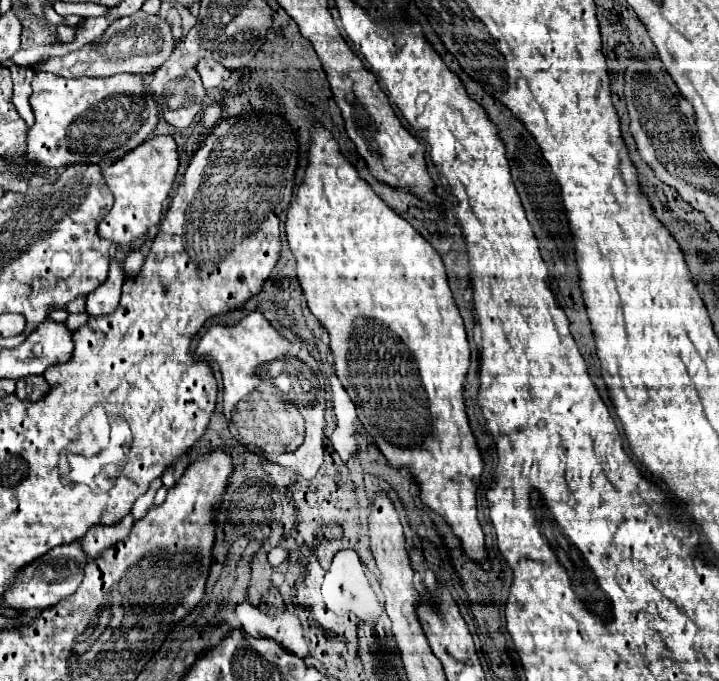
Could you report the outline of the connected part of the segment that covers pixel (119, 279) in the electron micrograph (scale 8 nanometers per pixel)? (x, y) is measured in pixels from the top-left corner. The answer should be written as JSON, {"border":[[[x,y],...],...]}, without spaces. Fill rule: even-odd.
{"border":[[[116,262],[110,264],[108,278],[86,296],[86,314],[88,316],[104,316],[112,314],[120,302],[120,288],[124,284],[124,272],[126,276],[134,276],[140,268],[124,268]]]}

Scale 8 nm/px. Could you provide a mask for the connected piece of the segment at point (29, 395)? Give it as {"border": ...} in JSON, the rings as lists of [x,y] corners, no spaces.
{"border":[[[26,376],[16,380],[16,396],[20,400],[40,400],[50,392],[50,384],[44,376]]]}

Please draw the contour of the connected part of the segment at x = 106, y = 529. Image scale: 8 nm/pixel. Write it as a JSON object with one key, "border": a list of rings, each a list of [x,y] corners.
{"border":[[[132,514],[124,516],[124,520],[120,520],[118,524],[112,524],[112,526],[92,526],[90,532],[80,540],[80,546],[86,554],[88,560],[96,560],[102,556],[104,550],[112,548],[114,544],[118,544],[120,540],[124,540],[130,530],[132,530],[132,524],[134,524],[134,518]]]}

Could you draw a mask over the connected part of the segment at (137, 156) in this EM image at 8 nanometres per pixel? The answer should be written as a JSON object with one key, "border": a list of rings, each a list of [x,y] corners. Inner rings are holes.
{"border":[[[154,136],[136,146],[128,156],[106,166],[102,170],[108,188],[114,194],[114,206],[108,216],[98,224],[98,234],[120,246],[130,246],[134,240],[142,240],[150,226],[156,226],[162,218],[162,204],[174,184],[178,170],[176,142],[172,136]]]}

